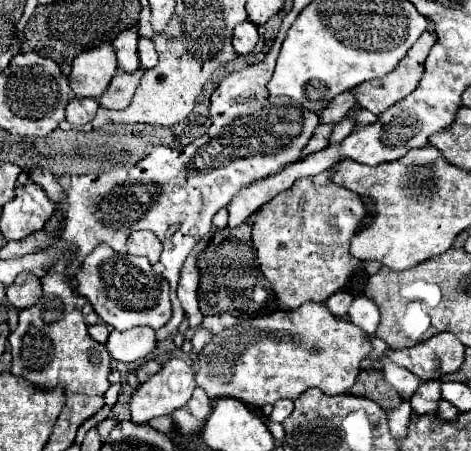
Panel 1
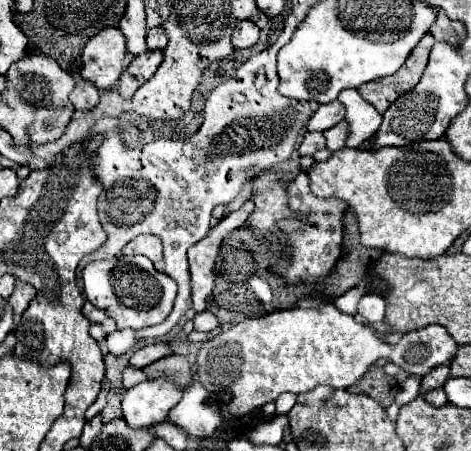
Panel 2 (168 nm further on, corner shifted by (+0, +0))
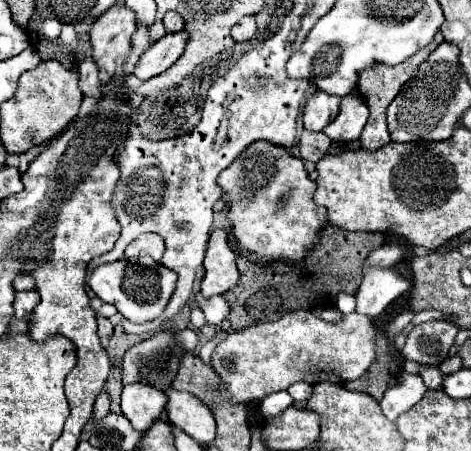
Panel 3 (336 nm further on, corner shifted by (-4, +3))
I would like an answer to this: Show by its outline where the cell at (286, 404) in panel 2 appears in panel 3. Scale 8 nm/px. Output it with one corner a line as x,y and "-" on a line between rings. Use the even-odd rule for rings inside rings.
300,381
300,383
294,383
294,385
288,389
288,393
292,395
294,403
302,403
302,401
306,401
306,399
312,395
312,385
306,383
306,381

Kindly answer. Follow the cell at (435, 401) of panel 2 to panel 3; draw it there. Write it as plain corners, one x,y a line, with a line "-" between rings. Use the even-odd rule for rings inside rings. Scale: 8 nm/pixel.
420,365
420,377
424,379
424,383
426,383
428,389
440,389
442,379
444,379
444,375
440,373
440,369
432,367
432,365

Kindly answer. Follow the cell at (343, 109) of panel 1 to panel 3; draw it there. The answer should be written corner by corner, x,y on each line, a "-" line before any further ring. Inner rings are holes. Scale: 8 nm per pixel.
316,91
304,107
304,115
302,115
304,129
322,131
336,117
338,109
340,109
340,99
336,95

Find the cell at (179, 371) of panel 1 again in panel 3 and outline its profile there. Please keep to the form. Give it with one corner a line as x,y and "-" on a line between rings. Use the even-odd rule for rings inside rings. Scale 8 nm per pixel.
132,383
122,391
122,415
132,423
136,431
144,433
162,415
164,401
168,401
164,391
152,385

